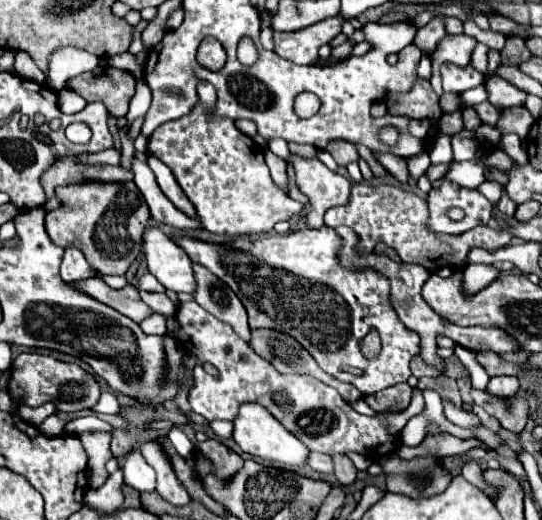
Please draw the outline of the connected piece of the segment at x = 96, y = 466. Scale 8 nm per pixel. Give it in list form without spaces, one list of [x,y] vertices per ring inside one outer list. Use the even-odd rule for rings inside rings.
[[[87,430],[87,432],[81,432],[77,434],[77,438],[81,440],[87,456],[89,456],[89,466],[87,466],[87,472],[93,472],[89,474],[89,486],[91,488],[97,488],[97,486],[103,486],[103,482],[107,480],[107,470],[105,470],[105,462],[111,456],[111,450],[109,450],[109,444],[111,444],[111,432],[101,432],[101,430]]]

